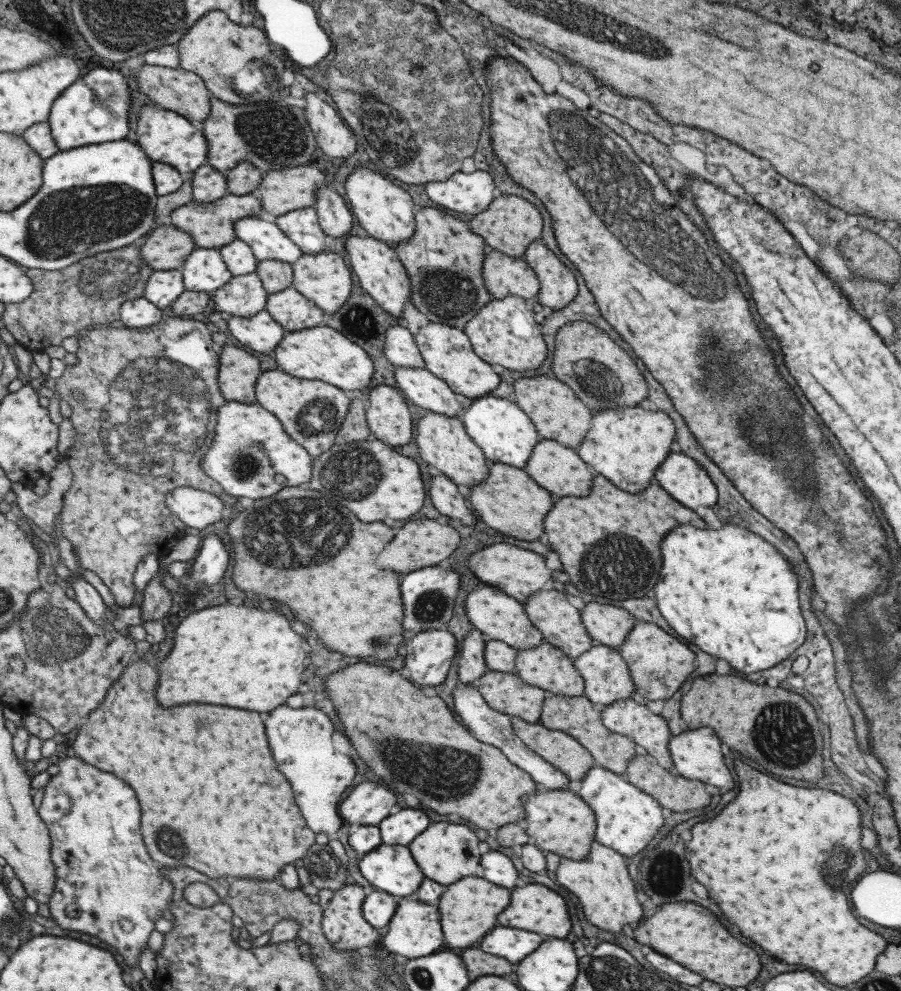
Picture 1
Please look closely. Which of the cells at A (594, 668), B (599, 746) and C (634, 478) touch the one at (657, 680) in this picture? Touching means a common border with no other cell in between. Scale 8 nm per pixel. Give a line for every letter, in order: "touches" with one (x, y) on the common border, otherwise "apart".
A: touches (626, 667)
B: apart
C: apart

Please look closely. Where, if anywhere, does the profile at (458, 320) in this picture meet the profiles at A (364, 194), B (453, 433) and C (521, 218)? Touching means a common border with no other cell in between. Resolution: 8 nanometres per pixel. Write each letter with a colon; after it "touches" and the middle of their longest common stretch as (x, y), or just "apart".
A: touches (411, 234)
B: apart
C: touches (475, 233)

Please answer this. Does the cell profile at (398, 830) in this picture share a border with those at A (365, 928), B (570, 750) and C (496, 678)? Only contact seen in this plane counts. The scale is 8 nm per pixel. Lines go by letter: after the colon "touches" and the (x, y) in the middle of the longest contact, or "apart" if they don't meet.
A: apart
B: apart
C: apart

